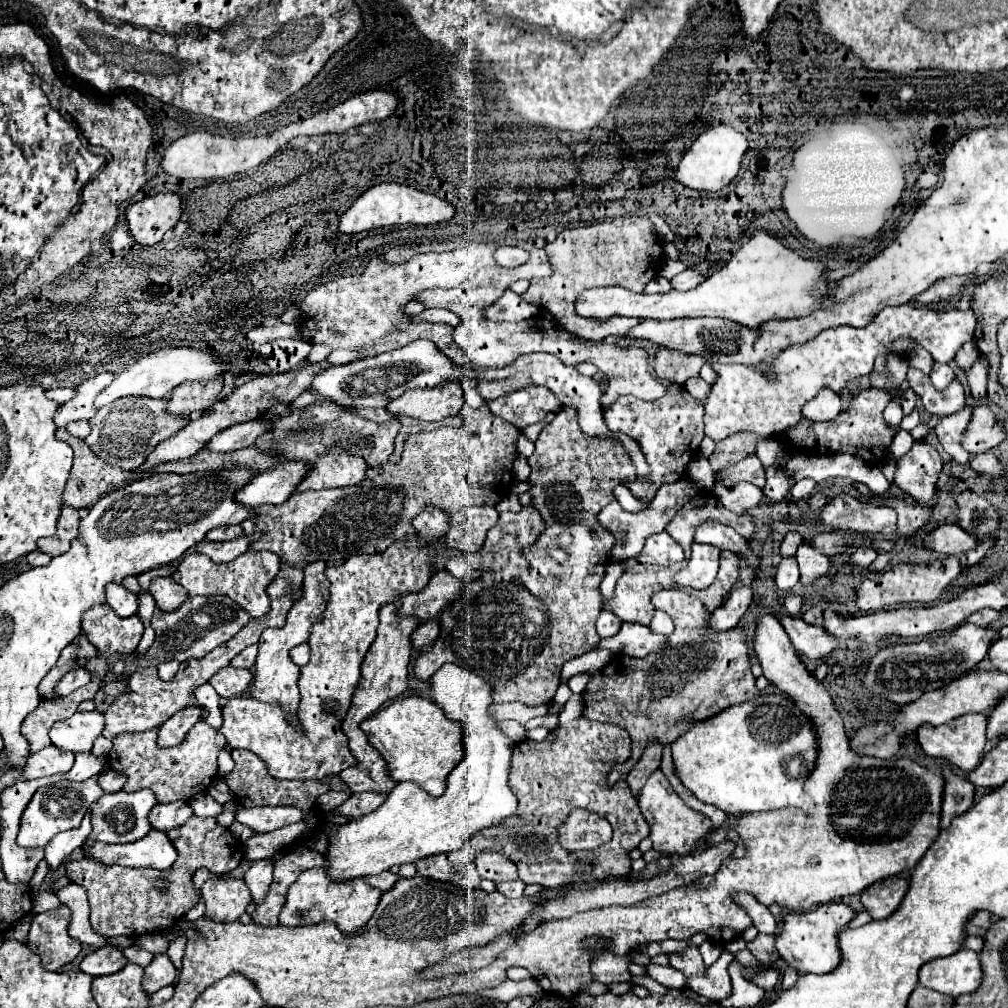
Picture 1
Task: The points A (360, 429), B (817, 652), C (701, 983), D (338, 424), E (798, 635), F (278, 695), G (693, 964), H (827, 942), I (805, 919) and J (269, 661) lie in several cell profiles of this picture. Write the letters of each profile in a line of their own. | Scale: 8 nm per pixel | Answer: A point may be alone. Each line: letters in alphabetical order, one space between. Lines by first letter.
A D
B E
C
F J
G
H I

